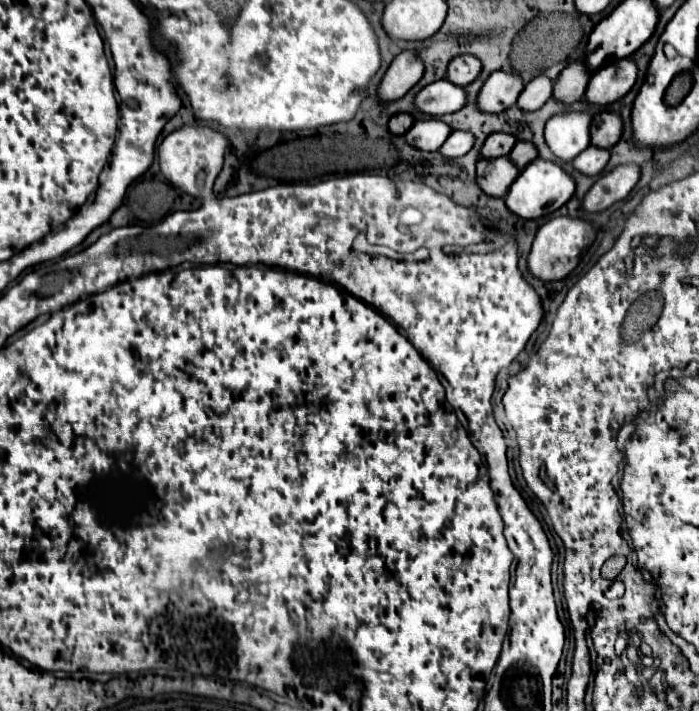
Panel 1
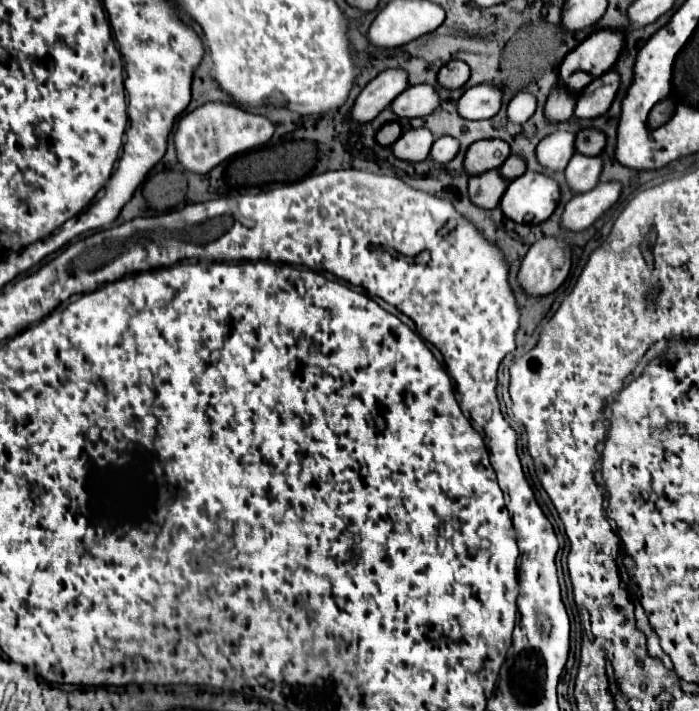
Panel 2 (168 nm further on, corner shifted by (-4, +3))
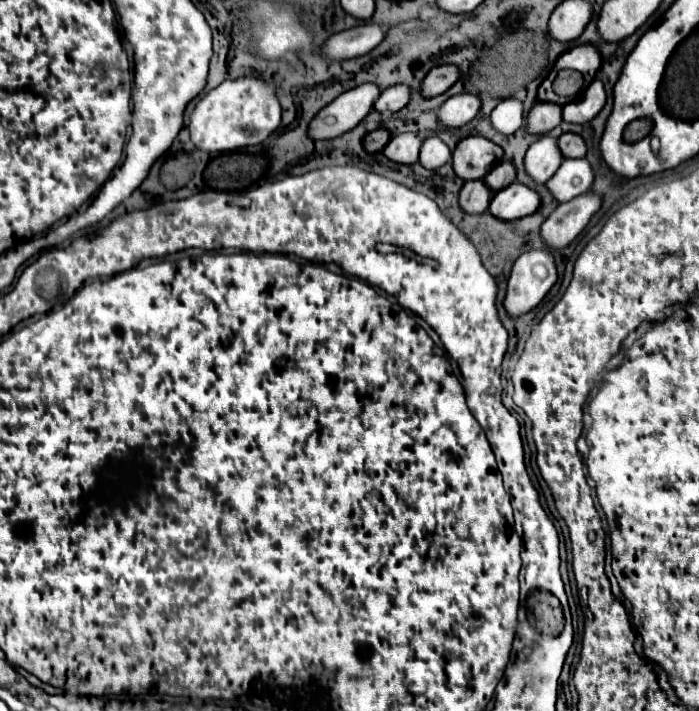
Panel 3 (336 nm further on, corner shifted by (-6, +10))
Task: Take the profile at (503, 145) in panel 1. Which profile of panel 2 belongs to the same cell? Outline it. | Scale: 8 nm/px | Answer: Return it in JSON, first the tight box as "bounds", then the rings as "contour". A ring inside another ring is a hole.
{"bounds":[464,140,510,176],"contour":[[[480,140],[468,148],[464,156],[464,168],[470,172],[470,176],[478,176],[482,172],[500,168],[508,156],[510,146],[504,140]]]}

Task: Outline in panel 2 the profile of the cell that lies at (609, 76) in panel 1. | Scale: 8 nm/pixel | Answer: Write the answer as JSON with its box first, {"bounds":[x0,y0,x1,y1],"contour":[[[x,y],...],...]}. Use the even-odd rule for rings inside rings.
{"bounds":[574,70,620,120],"contour":[[[608,70],[606,74],[602,74],[594,82],[590,82],[578,94],[574,116],[580,120],[602,116],[610,108],[614,96],[618,92],[618,84],[620,84],[620,76],[616,70]]]}

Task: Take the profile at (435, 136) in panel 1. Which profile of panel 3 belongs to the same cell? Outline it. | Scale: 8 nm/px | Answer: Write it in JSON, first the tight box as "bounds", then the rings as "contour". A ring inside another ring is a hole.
{"bounds":[382,133,422,163],"contour":[[[402,133],[392,137],[382,153],[396,163],[416,163],[420,147],[422,139],[416,133]]]}

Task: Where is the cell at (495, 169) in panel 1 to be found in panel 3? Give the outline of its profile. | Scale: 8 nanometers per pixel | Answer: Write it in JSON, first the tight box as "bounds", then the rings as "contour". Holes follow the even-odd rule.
{"bounds":[460,179,492,213],"contour":[[[482,179],[466,181],[460,191],[460,207],[466,213],[484,213],[492,201],[492,189]]]}

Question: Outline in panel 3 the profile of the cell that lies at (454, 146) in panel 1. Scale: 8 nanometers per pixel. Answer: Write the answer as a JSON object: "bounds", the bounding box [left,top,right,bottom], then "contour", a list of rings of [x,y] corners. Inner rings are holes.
{"bounds":[420,137,452,169],"contour":[[[428,137],[420,149],[420,163],[426,169],[438,169],[440,165],[448,163],[452,159],[452,153],[448,145],[440,137]]]}

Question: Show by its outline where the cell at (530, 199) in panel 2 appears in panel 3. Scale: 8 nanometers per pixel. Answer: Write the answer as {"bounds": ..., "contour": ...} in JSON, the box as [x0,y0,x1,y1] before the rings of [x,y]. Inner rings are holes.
{"bounds":[488,183,542,221],"contour":[[[512,183],[494,193],[488,211],[504,221],[514,221],[536,213],[540,205],[542,205],[542,197],[538,195],[536,189],[524,183]]]}

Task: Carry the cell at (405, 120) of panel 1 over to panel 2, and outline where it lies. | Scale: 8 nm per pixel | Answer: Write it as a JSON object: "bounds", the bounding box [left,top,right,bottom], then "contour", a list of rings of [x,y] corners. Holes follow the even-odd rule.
{"bounds":[376,122,402,146],"contour":[[[390,122],[390,124],[384,124],[378,132],[376,132],[376,142],[380,146],[392,146],[402,134],[402,126],[398,122]]]}

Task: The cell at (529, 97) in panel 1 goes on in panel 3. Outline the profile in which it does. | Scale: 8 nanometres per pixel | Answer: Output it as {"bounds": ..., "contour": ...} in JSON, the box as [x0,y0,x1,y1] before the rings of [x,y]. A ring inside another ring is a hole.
{"bounds":[490,99,524,135],"contour":[[[502,99],[490,115],[492,127],[504,135],[512,135],[524,123],[524,103],[520,99]]]}

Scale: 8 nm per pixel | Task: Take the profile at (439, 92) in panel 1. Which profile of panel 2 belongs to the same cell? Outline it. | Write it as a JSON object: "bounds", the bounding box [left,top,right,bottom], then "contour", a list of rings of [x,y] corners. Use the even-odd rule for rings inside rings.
{"bounds":[390,84,440,118],"contour":[[[420,84],[420,86],[408,86],[402,94],[394,98],[390,108],[398,118],[416,118],[416,116],[428,116],[438,108],[438,104],[440,104],[438,92],[428,84]]]}

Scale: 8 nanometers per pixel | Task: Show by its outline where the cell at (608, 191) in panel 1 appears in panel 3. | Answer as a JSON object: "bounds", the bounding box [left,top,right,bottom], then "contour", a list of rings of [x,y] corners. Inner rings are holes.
{"bounds":[542,191,602,249],"contour":[[[594,191],[578,195],[566,203],[560,203],[552,215],[542,225],[542,239],[554,247],[562,249],[576,239],[588,225],[592,215],[602,207],[602,197]]]}

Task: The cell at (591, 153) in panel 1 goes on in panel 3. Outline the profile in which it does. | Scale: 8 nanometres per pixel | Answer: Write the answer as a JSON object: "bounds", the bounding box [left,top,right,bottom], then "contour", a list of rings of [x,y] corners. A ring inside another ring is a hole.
{"bounds":[546,159,594,203],"contour":[[[564,159],[558,173],[546,183],[558,203],[570,201],[576,195],[590,191],[594,183],[594,171],[588,159]]]}

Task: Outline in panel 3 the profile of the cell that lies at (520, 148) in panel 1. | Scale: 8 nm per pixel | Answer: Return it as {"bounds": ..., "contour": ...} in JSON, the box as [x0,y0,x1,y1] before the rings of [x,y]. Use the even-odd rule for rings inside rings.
{"bounds":[484,159,516,191],"contour":[[[504,159],[500,161],[500,165],[496,165],[496,169],[492,169],[492,173],[488,173],[488,177],[484,177],[484,183],[494,191],[498,191],[514,183],[514,179],[516,179],[516,167],[512,161]]]}

